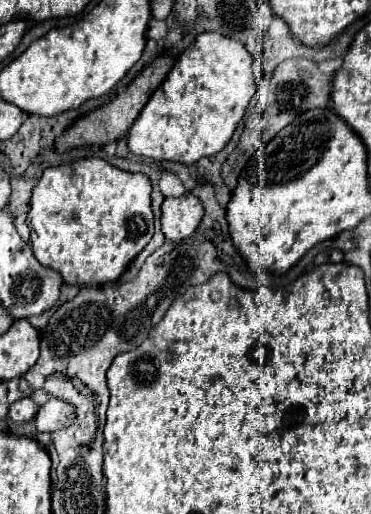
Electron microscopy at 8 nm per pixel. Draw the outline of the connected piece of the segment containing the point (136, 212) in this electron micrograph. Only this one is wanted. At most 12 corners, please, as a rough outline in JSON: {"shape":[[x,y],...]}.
{"shape":[[99,157],[47,167],[37,261],[117,281],[153,237],[149,177]]}

